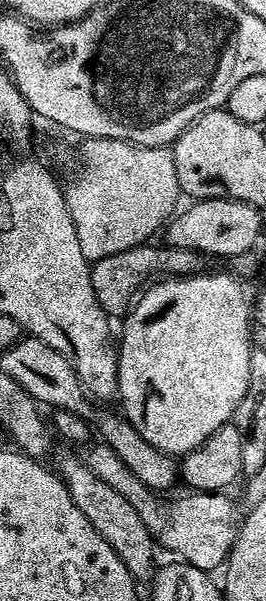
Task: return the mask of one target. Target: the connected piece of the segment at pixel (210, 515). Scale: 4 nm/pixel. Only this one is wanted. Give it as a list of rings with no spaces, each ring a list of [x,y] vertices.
[[[90,443],[85,446],[86,453],[81,454],[82,462],[98,479],[104,479],[112,491],[120,491],[136,515],[144,519],[144,527],[154,536],[155,542],[162,545],[168,552],[174,553],[175,558],[181,559],[188,565],[195,565],[207,571],[225,566],[230,548],[234,546],[234,540],[238,537],[240,526],[240,512],[234,506],[230,497],[225,497],[225,492],[187,492],[187,497],[178,497],[175,501],[165,501],[165,496],[159,495],[155,490],[148,488],[132,471],[128,469],[124,459],[120,457],[105,443]]]

